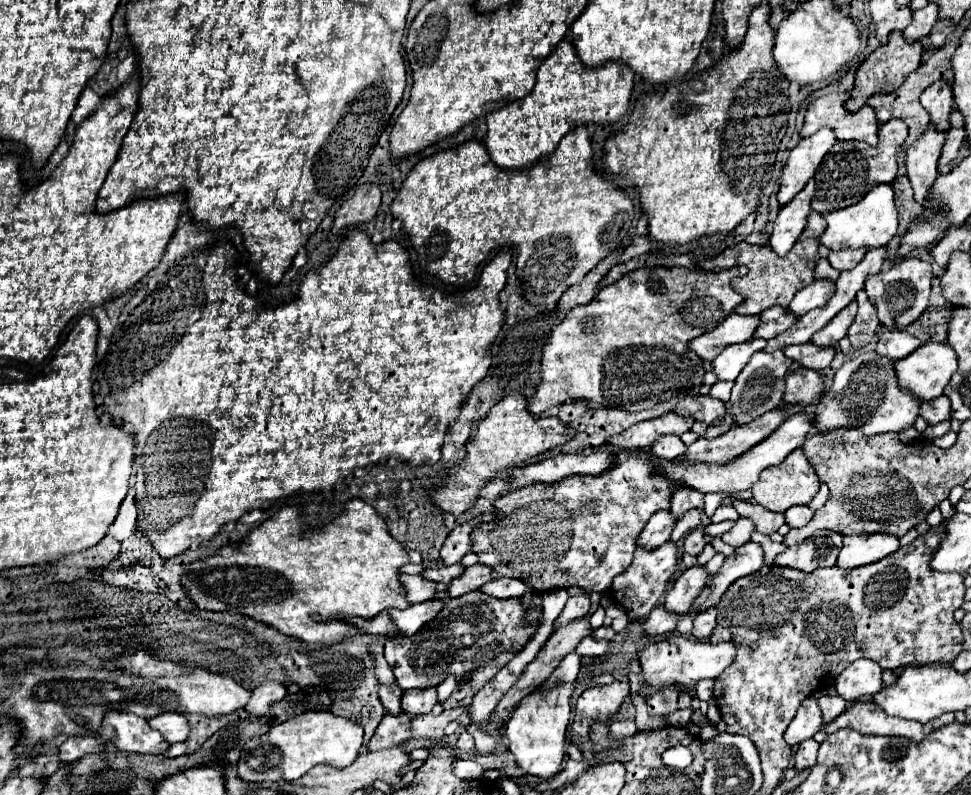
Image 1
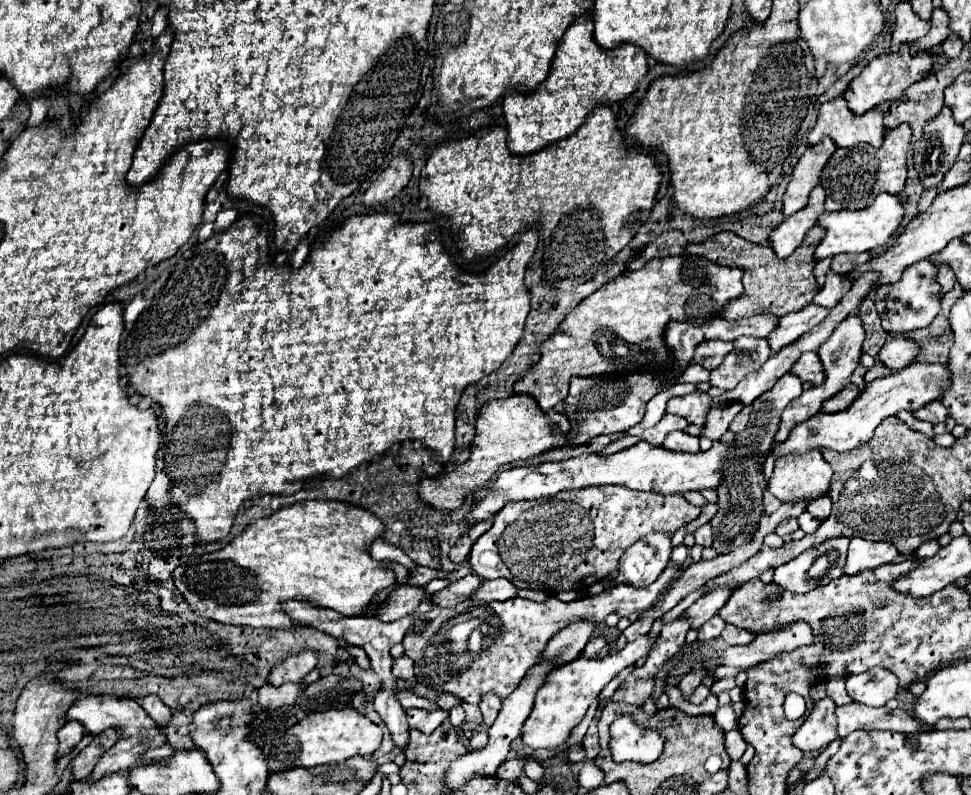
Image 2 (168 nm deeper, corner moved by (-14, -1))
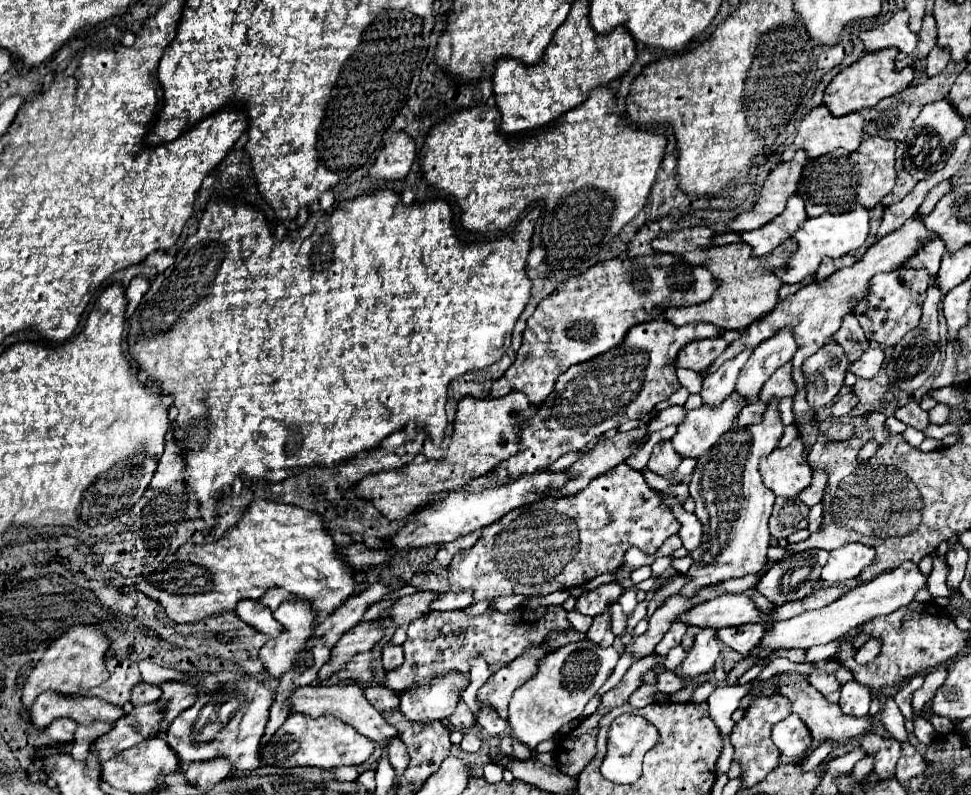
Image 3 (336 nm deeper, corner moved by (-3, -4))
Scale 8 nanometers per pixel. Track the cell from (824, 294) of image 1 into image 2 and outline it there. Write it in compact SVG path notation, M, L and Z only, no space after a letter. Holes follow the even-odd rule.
M810 303L806 305L806 309L800 309L798 313L788 313L786 317L780 317L778 329L774 329L774 333L770 333L768 337L772 355L778 353L782 347L794 343L800 335L804 335L812 327L816 327L826 315L828 315L828 309Z

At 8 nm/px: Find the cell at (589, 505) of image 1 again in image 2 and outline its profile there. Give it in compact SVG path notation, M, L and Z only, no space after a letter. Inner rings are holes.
M622 485L562 491L550 499L510 503L502 511L498 511L494 517L494 525L474 543L468 563L474 575L484 579L504 577L512 585L516 585L516 589L542 589L548 595L556 595L560 591L582 591L616 571L622 553L644 535L654 531L674 535L680 527L688 525L698 515L700 507L690 505L682 494L662 497L658 493L622 489Z

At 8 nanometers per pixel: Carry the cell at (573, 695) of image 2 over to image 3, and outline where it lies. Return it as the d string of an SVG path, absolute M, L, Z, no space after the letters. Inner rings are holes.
M589 640L571 642L559 650L549 652L541 660L539 672L527 684L517 688L509 700L507 722L513 738L531 750L535 750L539 742L551 740L565 724L581 716L585 704L611 676L617 660L619 654L615 648L599 648Z

